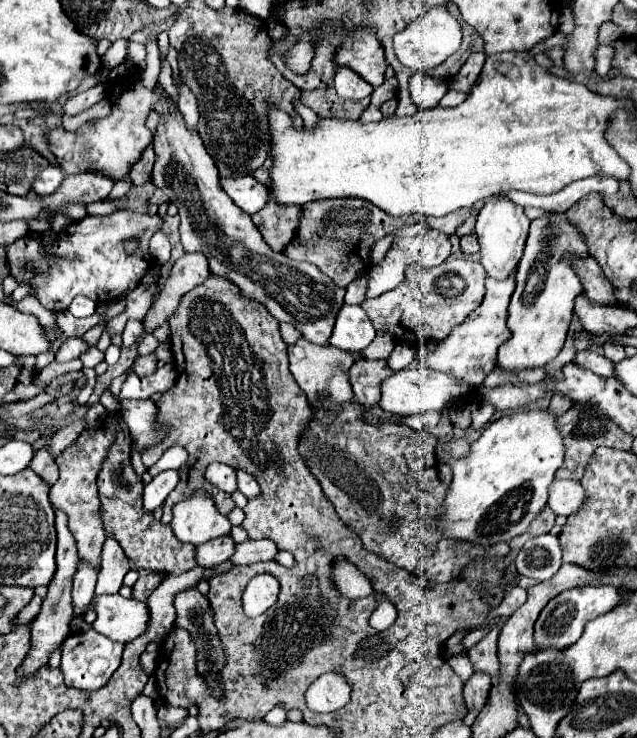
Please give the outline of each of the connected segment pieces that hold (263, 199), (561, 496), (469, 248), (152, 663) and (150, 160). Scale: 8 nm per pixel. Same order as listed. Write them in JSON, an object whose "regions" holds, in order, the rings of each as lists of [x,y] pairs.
{"regions":[[[[251,175],[221,179],[221,187],[235,201],[235,205],[249,215],[257,213],[271,201],[271,189],[267,189],[267,185],[259,183]]],[[[553,481],[549,487],[549,507],[557,515],[573,515],[585,503],[585,489],[579,481]]],[[[465,235],[461,237],[461,251],[465,255],[473,255],[479,251],[479,243],[477,243],[477,237],[475,235]]],[[[143,652],[140,656],[140,665],[142,670],[147,674],[151,675],[155,671],[159,661],[159,654],[154,652]]],[[[153,141],[143,151],[143,157],[131,167],[131,179],[133,179],[135,185],[149,181],[149,173],[151,173],[153,165],[155,165],[155,151],[151,149],[151,145],[153,145]]]]}

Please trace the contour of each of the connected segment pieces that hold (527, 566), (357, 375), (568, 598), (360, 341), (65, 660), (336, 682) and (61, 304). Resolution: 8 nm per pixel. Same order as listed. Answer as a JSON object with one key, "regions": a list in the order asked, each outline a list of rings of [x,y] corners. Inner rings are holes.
{"regions":[[[[551,533],[531,537],[515,559],[519,575],[533,577],[537,581],[551,579],[561,567],[561,545],[559,537]]],[[[361,359],[353,363],[347,373],[355,391],[355,401],[367,405],[379,401],[379,385],[383,383],[383,377],[391,377],[393,369],[389,369],[385,359]]],[[[611,585],[577,587],[571,591],[559,593],[555,599],[551,599],[551,603],[545,605],[545,609],[541,611],[541,615],[535,623],[535,645],[537,645],[537,649],[547,649],[547,647],[567,649],[567,647],[571,647],[581,637],[587,621],[615,609],[619,605],[619,601],[621,601],[619,593]]],[[[343,305],[333,335],[329,343],[343,351],[363,351],[375,337],[375,327],[371,325],[371,319],[361,309],[361,305]]],[[[93,629],[85,633],[69,635],[61,649],[61,671],[65,677],[65,685],[75,689],[85,689],[85,691],[107,685],[113,671],[121,663],[121,655],[123,655],[123,645],[119,645],[117,641],[111,641],[109,637],[103,637],[101,633],[95,633]]],[[[325,673],[307,689],[307,707],[319,713],[337,711],[351,701],[351,685],[343,673]]],[[[117,209],[105,217],[87,215],[59,233],[51,255],[41,255],[41,235],[29,233],[7,249],[11,275],[19,283],[29,281],[33,285],[31,293],[39,299],[39,303],[55,313],[65,311],[77,295],[85,295],[95,303],[113,303],[121,299],[123,293],[139,285],[145,275],[145,263],[151,261],[149,239],[153,233],[161,231],[161,225],[163,219],[159,215],[143,215],[127,209]],[[127,237],[139,239],[139,251],[135,255],[127,255],[123,249],[123,241]]]]}

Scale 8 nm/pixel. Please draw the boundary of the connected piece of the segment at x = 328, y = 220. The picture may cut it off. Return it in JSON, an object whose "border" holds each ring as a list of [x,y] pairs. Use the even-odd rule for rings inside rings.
{"border":[[[357,197],[311,201],[311,205],[303,205],[297,235],[283,253],[291,259],[305,259],[317,265],[325,275],[333,275],[333,281],[339,287],[347,287],[363,269],[369,267],[369,251],[377,239],[417,221],[421,221],[417,215],[391,217],[377,205],[371,205],[369,201]]]}

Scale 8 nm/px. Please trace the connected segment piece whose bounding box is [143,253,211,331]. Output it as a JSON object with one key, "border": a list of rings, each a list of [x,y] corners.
{"border":[[[185,253],[181,259],[177,259],[171,277],[165,283],[165,289],[161,291],[153,309],[145,315],[143,325],[149,331],[153,331],[161,323],[165,323],[169,315],[175,311],[181,295],[201,285],[209,275],[211,275],[209,261],[203,253]]]}

